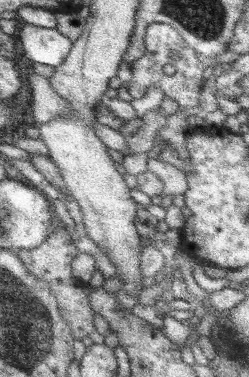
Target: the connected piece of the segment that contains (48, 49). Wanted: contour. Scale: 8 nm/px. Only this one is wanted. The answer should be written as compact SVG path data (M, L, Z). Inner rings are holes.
M24 24L17 33L24 47L25 59L30 63L43 63L58 68L65 63L74 48L73 41L59 29Z

